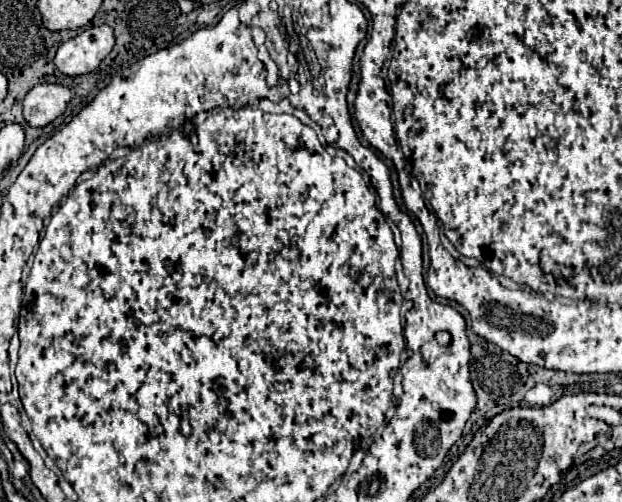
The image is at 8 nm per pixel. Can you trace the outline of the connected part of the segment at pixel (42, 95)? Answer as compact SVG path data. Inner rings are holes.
M37 84L23 100L23 116L31 128L43 128L61 116L71 102L71 90L61 84Z

